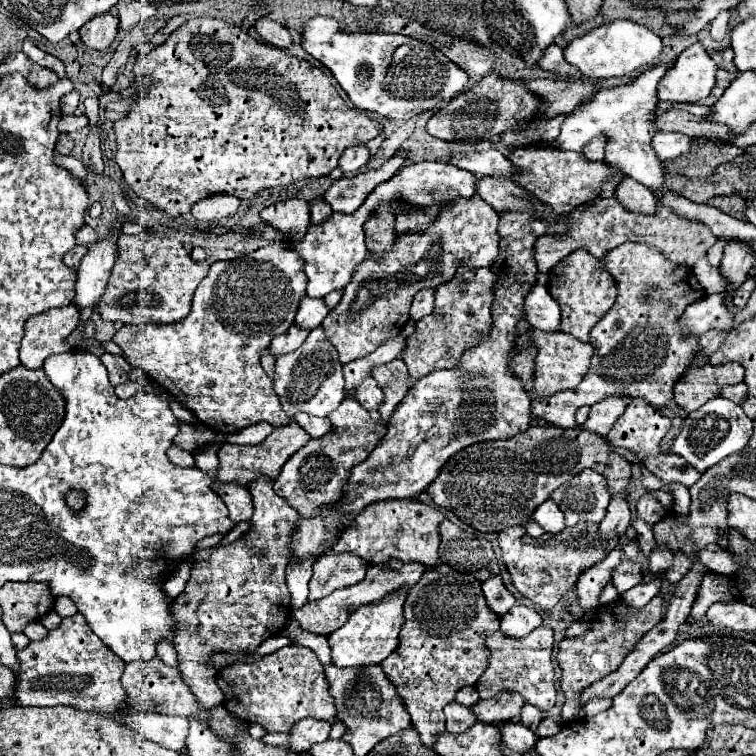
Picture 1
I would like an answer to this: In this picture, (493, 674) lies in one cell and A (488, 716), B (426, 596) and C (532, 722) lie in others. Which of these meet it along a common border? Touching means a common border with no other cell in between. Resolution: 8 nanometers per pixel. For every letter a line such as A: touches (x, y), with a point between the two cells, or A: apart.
A: touches (506, 690)
B: touches (488, 655)
C: touches (535, 706)

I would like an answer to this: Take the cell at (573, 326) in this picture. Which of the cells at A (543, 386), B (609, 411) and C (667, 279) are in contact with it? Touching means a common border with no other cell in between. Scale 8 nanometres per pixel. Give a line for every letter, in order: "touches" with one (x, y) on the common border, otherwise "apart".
A: touches (574, 336)
B: apart
C: touches (615, 297)

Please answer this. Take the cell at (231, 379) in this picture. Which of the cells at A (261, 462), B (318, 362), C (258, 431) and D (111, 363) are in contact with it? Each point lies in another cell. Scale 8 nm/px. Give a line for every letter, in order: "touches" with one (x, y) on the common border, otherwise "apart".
A: touches (283, 425)
B: touches (279, 400)
C: touches (250, 425)
D: touches (127, 361)

